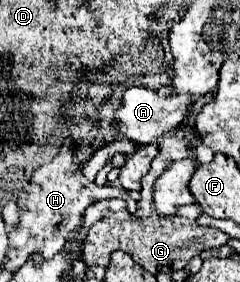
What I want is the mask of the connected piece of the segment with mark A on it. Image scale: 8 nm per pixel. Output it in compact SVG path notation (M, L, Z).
M142 86L128 88L124 94L122 106L116 110L118 132L124 138L134 140L138 144L152 144L154 140L162 138L162 134L170 134L184 122L190 102L192 102L192 96L188 96L188 94L160 96L156 90L150 90L150 88L142 88Z

